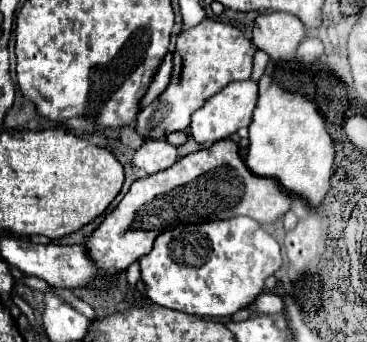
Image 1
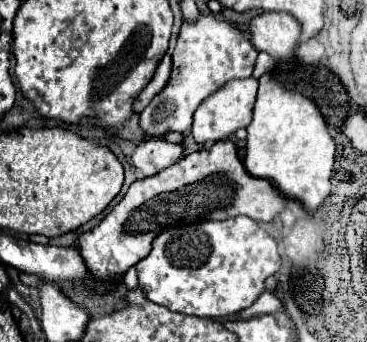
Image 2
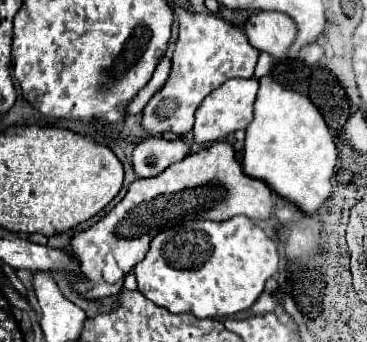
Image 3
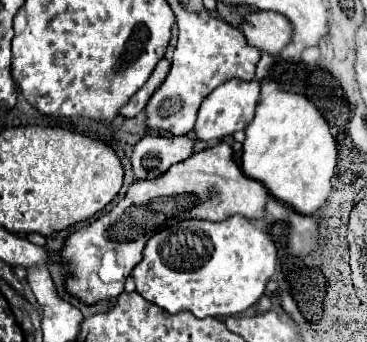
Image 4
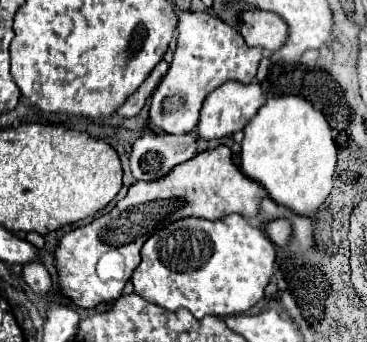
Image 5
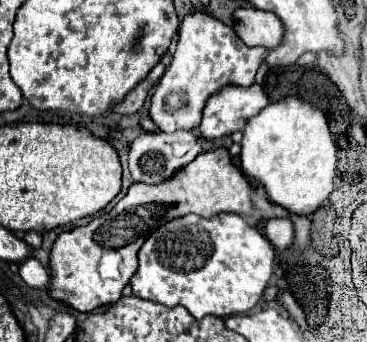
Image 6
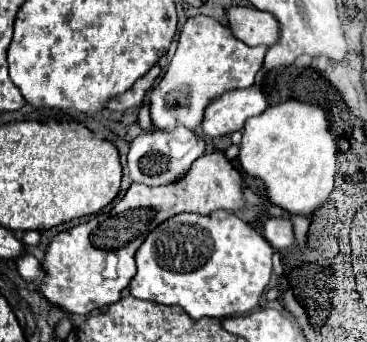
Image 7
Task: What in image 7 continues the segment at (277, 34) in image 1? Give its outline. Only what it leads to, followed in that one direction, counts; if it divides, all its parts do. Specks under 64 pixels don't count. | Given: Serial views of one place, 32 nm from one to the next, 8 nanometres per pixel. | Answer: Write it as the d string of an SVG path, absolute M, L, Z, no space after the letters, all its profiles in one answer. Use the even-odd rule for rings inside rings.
M232 6L228 10L232 34L248 46L274 46L280 38L278 20L252 6Z

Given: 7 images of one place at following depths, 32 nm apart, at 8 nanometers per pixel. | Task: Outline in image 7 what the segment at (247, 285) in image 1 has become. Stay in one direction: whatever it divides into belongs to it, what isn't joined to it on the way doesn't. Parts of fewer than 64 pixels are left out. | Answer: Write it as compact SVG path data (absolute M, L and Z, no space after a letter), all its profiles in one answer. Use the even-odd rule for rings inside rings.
M220 210L212 212L210 216L180 214L174 216L172 220L166 220L146 236L144 244L136 252L138 272L128 288L132 296L142 300L152 300L166 306L178 304L194 320L200 320L204 316L210 318L238 316L258 306L260 296L266 290L272 276L272 254L274 248L270 246L270 242L232 212Z

